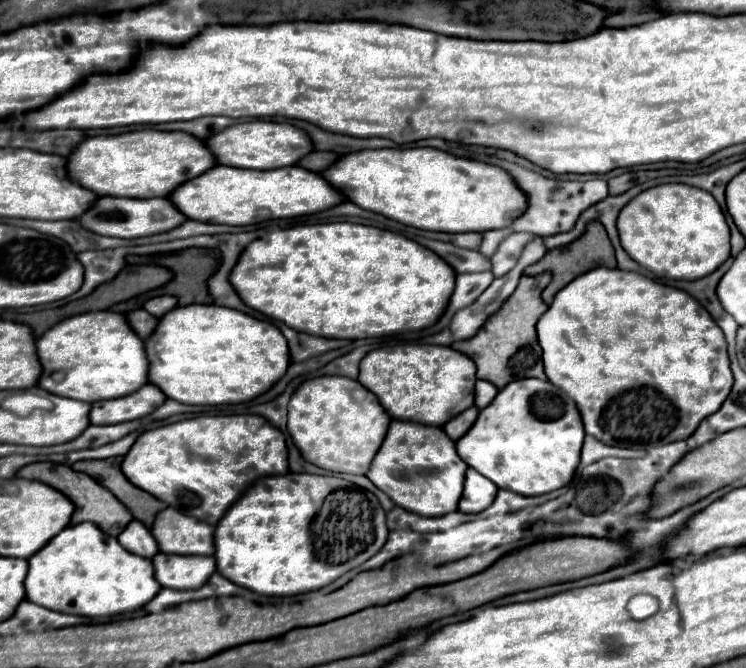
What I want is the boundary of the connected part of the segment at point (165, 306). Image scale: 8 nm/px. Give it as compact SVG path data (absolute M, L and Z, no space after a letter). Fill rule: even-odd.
M158 296L158 298L152 298L144 304L144 310L150 312L152 316L160 318L164 316L168 310L172 310L176 306L176 298L174 296Z

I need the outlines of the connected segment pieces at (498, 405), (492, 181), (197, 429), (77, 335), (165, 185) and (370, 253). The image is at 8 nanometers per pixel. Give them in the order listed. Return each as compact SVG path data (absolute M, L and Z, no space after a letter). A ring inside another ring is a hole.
M522 378L496 394L472 430L456 442L458 456L498 488L540 496L566 486L580 464L584 426L572 398L548 380Z
M380 148L380 150L358 150L342 154L322 174L356 206L382 214L406 226L432 232L482 232L508 226L516 216L526 210L526 196L520 192L512 176L502 168L484 162L456 158L436 148Z
M198 416L142 432L130 452L124 456L122 472L134 486L146 490L158 500L176 506L184 514L200 518L210 526L216 526L216 522L238 500L238 496L242 496L244 490L250 488L258 478L288 472L288 450L284 434L262 416Z
M86 312L60 320L36 340L36 354L42 364L38 386L56 396L92 404L132 394L148 382L144 342L134 334L126 318L116 312Z
M136 130L116 136L84 138L82 144L78 144L68 156L66 172L72 182L98 196L166 198L174 188L200 176L212 166L216 166L216 160L204 142L186 132Z
M336 222L272 230L256 238L232 268L232 286L248 308L324 338L364 338L432 326L446 308L456 274L428 248L388 230Z

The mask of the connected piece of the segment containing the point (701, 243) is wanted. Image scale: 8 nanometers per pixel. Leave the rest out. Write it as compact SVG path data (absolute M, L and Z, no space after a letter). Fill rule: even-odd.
M660 184L634 196L618 216L618 234L622 248L640 266L648 268L660 278L674 280L696 280L712 274L730 256L730 230L718 202L700 188L688 184Z

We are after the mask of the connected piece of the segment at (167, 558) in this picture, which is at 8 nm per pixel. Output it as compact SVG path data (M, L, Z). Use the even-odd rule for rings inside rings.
M156 554L154 576L164 588L174 590L192 590L200 588L214 572L216 560L214 556L188 556L180 558L176 554Z

